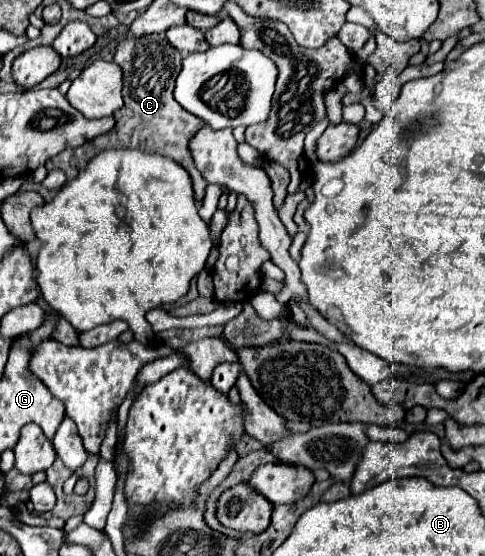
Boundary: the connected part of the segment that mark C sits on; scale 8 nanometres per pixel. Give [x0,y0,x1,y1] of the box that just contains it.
[46,34,206,202]

